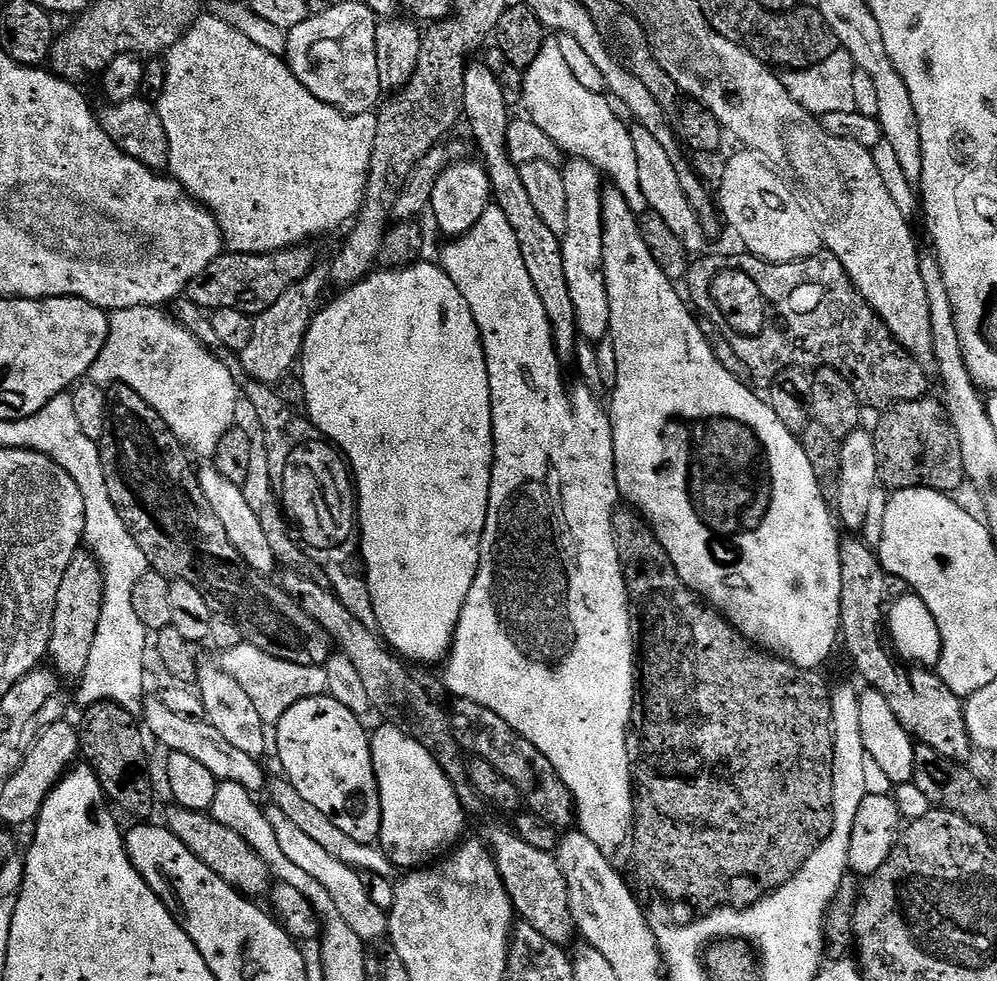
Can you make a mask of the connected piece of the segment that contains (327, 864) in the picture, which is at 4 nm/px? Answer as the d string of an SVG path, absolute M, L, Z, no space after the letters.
M268 806L264 808L264 813L270 826L274 826L274 834L278 834L278 846L282 846L282 854L286 854L286 858L290 858L290 862L294 862L294 866L306 870L306 874L310 874L310 878L314 878L314 882L322 884L326 892L330 894L339 916L345 919L350 930L353 930L354 934L366 944L383 939L388 930L387 913L374 905L368 894L367 883L361 873L357 872L355 868L338 862L338 858L333 858L328 851L322 850L322 846L318 846L318 842L314 842L314 838L310 838L305 832L298 830L298 826L294 826L294 822L290 822L290 818L286 818L286 814L282 814L282 810L278 810L275 806Z

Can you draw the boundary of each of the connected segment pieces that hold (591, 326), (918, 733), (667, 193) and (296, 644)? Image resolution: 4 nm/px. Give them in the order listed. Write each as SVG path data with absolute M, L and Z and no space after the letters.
M572 158L569 161L562 168L566 218L560 241L562 267L566 269L566 286L570 286L570 299L574 302L576 329L583 339L599 342L609 335L610 326L610 298L606 294L602 258L602 176L589 160Z
M848 534L840 541L840 561L842 562L842 602L840 603L840 636L842 644L848 647L848 656L867 687L877 688L890 702L890 710L894 710L894 718L902 722L908 735L915 738L921 745L932 747L940 755L957 762L967 761L968 755L974 752L972 742L968 739L964 708L961 697L951 692L935 671L927 667L909 666L901 662L891 647L880 645L880 635L886 632L886 601L884 602L884 580L886 573L880 565L880 557L859 535Z
M636 126L631 129L631 133L634 180L642 190L642 194L646 194L649 209L656 212L658 218L662 218L662 222L666 222L666 226L674 230L674 234L678 234L682 246L688 253L703 253L706 243L704 227L700 225L700 220L690 206L686 194L682 194L682 182L678 182L678 174L674 170L674 162L670 162L670 154L666 154L666 150L658 146L658 138L654 138L650 130Z
M113 382L107 385L106 395L108 397L108 421L106 422L106 430L102 434L102 438L98 441L100 445L100 457L102 458L102 470L106 474L106 490L110 490L110 502L114 502L118 514L122 518L122 522L126 522L126 526L130 530L134 542L138 542L142 554L146 554L149 569L166 576L170 581L185 580L186 582L190 582L190 586L198 589L207 598L213 609L219 610L223 615L229 616L240 627L241 637L247 643L258 646L258 650L262 650L274 658L282 658L286 662L298 662L302 666L324 665L330 655L330 649L328 649L328 644L330 645L328 631L321 624L317 624L314 618L310 618L310 614L306 614L301 610L285 594L283 587L279 583L271 584L273 581L269 577L261 576L259 572L255 572L244 561L242 554L238 554L238 550L234 550L230 538L226 538L226 529L222 526L222 522L218 522L218 514L214 514L214 510L210 510L210 502L206 502L206 494L202 494L200 478L197 469L195 467L192 469L191 462L193 463L193 461L190 459L189 453L186 451L184 445L180 443L180 439L172 433L170 426L166 426L166 422L160 417L158 410L154 410L154 406L150 406L150 402L146 402L146 398L142 398L142 394L138 394L133 388L125 384Z

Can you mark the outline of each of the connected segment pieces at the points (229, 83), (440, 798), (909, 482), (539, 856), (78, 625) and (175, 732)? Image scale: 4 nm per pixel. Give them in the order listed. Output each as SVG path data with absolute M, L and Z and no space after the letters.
M211 14L201 15L189 26L184 37L168 49L163 65L164 88L158 97L158 111L162 118L164 137L168 139L167 171L171 179L177 180L188 191L189 196L199 200L215 216L225 245L231 251L276 252L280 248L291 248L311 241L311 236L316 236L319 232L332 232L339 224L347 225L359 213L364 194L368 191L368 171L376 133L376 116L373 113L347 116L332 104L314 98L314 94L310 94L310 90L298 82L298 78L281 57L262 50L234 26L227 25Z
M384 722L381 725L370 736L374 774L382 806L378 844L397 869L418 869L431 865L443 848L451 849L465 835L466 813L450 778L446 778L434 754L395 724Z
M939 399L904 400L883 413L884 416L874 427L877 448L877 470L879 483L888 490L897 488L932 488L935 492L955 493L955 488L966 484L966 473L962 462L962 446L958 434L948 417L948 409Z
M488 828L482 836L496 860L498 874L505 884L506 894L512 900L515 915L523 923L534 926L538 934L550 938L550 942L567 945L567 940L574 936L574 925L566 878L555 855L551 851L543 852L538 845L515 836L508 828Z
M81 550L70 562L70 566L66 566L66 574L62 574L62 586L58 586L58 602L54 602L54 622L52 637L48 643L48 656L52 660L51 667L61 677L83 676L86 662L90 658L90 646L94 646L94 634L98 630L103 601L104 570L95 556Z
M159 695L151 696L142 704L142 724L161 745L165 744L168 752L190 754L190 758L202 762L202 766L206 766L206 770L210 770L217 781L238 782L238 786L253 794L260 794L263 788L265 791L264 768L257 757L245 754L242 750L234 750L234 746L230 746L230 742L226 742L226 738L222 738L222 734L218 734L218 730L214 730L207 719L182 718L182 714L174 714L174 710L167 709L166 702Z

